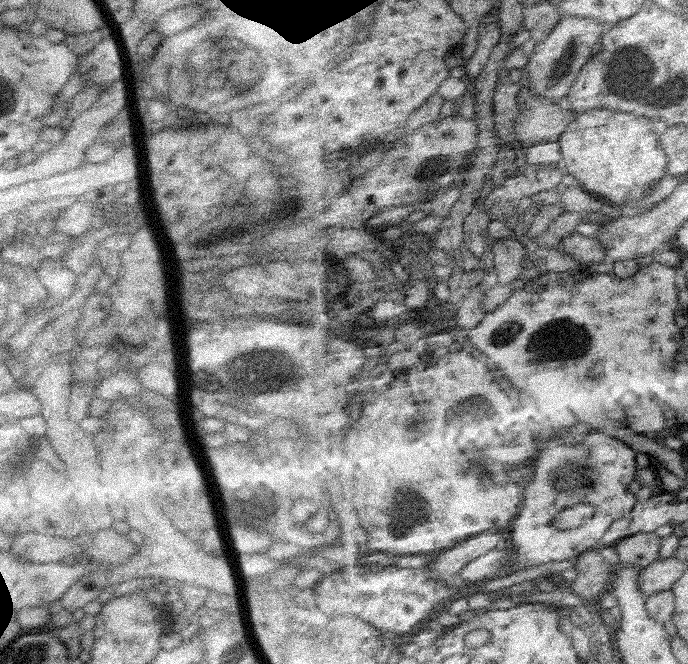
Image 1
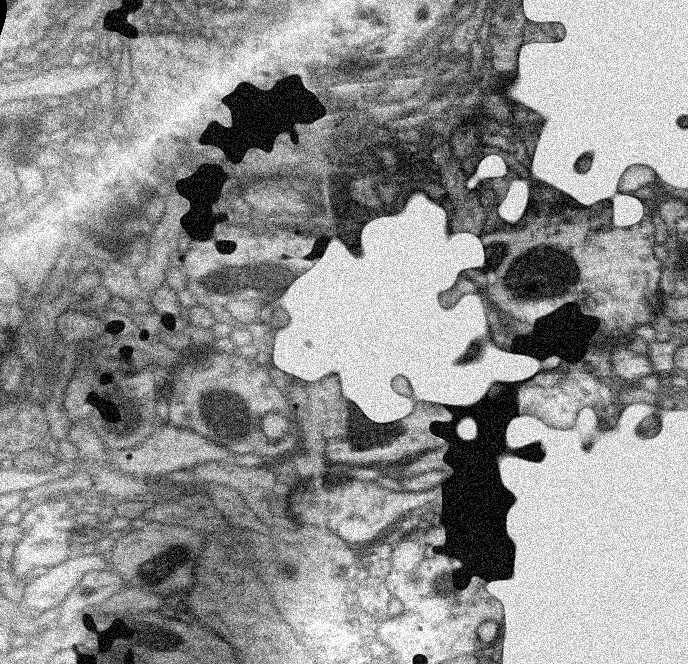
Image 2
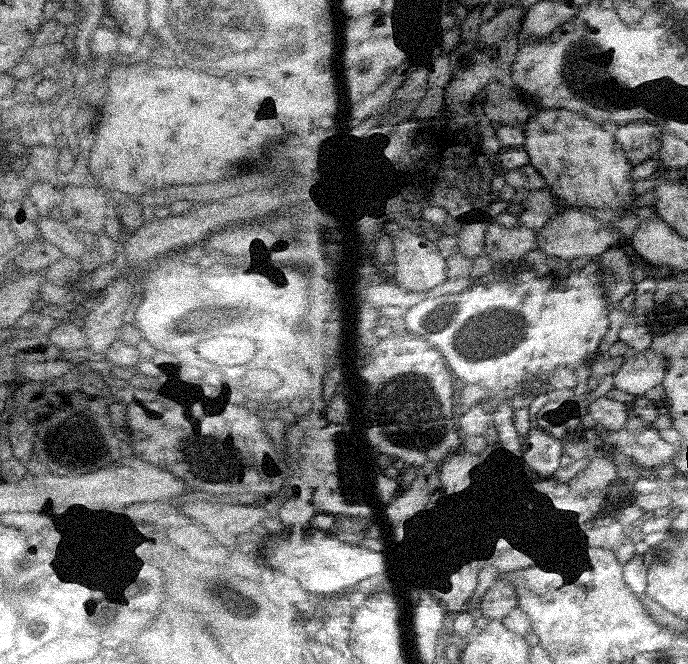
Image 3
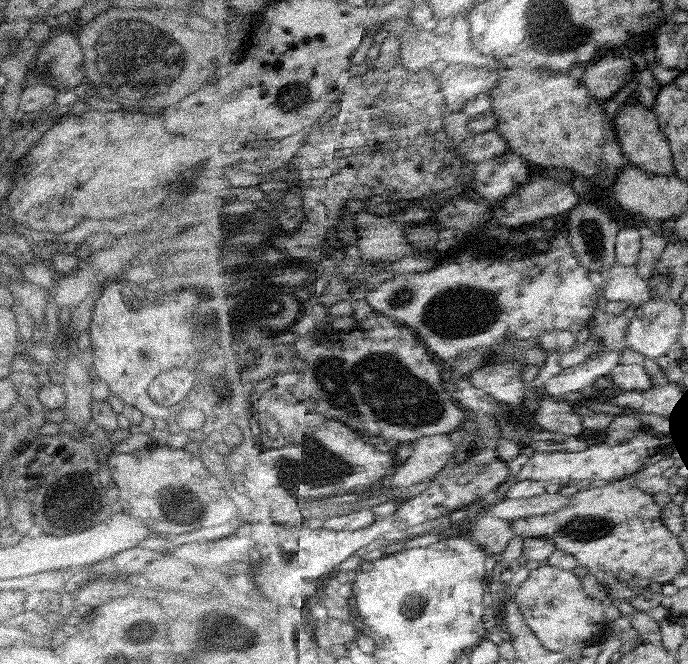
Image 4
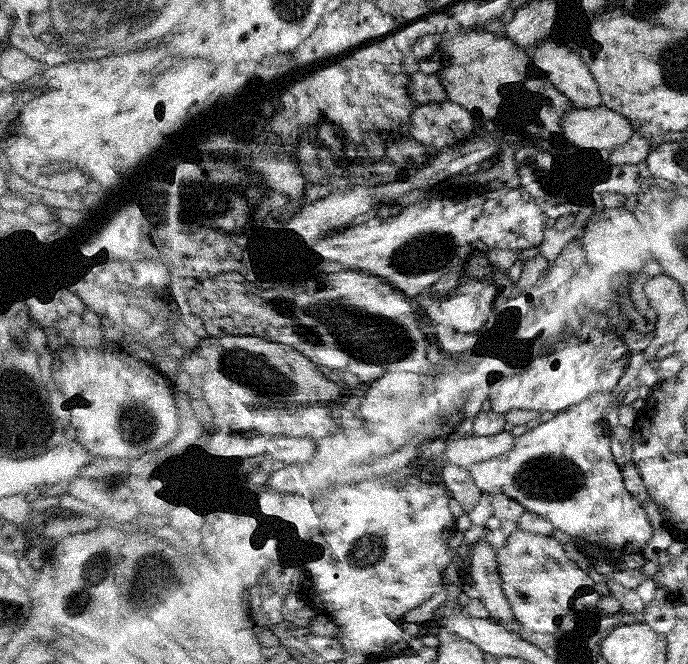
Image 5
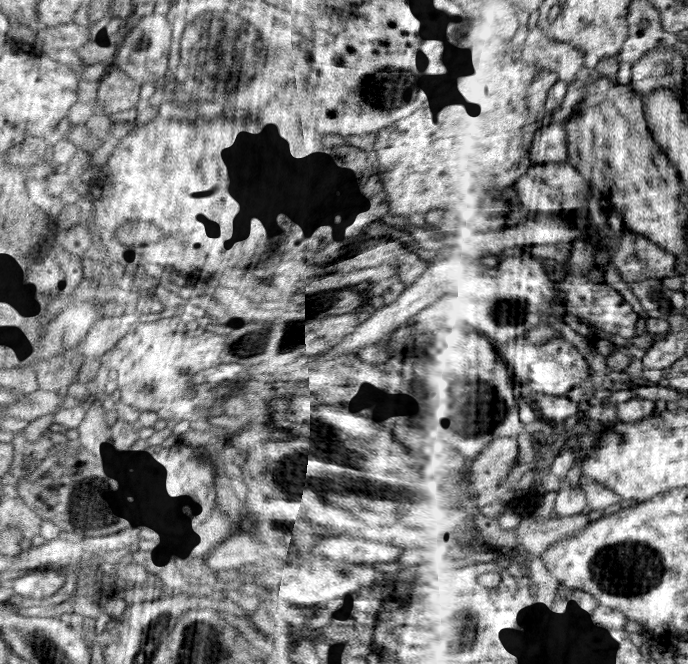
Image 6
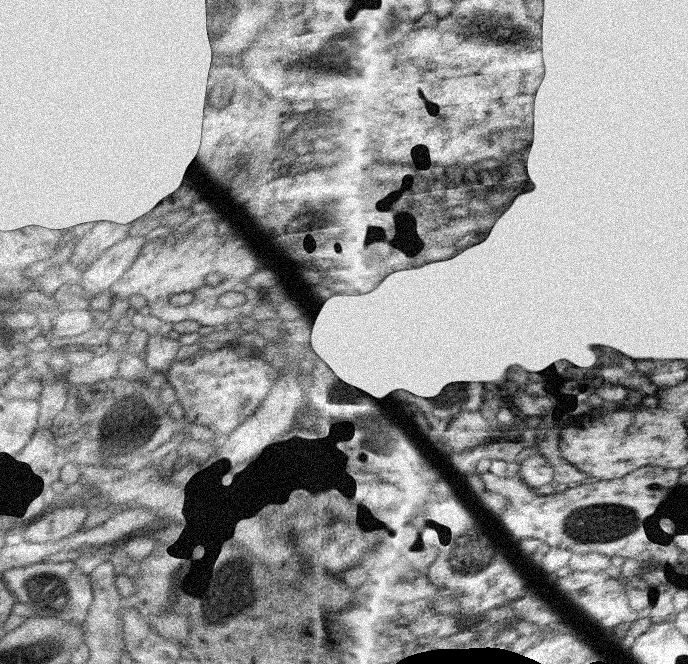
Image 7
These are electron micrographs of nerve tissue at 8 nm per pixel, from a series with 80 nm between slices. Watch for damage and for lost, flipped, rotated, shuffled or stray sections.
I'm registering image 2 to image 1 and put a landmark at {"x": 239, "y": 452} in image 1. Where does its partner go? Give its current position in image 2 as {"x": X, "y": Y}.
{"x": 243, "y": 356}

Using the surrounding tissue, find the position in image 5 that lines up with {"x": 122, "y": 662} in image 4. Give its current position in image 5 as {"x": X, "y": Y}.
{"x": 80, "y": 601}

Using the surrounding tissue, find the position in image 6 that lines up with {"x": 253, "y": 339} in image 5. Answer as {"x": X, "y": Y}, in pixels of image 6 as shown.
{"x": 342, "y": 410}

